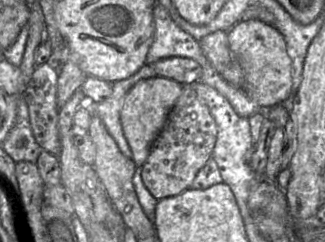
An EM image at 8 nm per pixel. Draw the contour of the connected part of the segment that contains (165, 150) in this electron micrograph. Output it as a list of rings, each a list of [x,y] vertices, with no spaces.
[[[182,84],[182,93],[169,112],[165,126],[153,142],[146,162],[141,166],[142,180],[148,191],[160,200],[190,189],[197,173],[212,156],[216,138],[217,126],[208,106],[199,98],[192,85]]]

